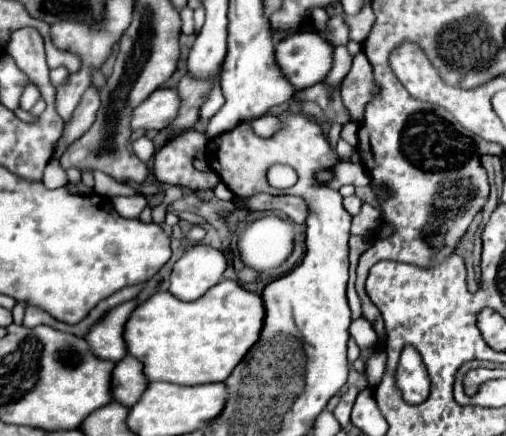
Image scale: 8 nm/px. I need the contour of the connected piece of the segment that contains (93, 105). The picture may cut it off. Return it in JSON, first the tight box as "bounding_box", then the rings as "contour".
{"bounding_box":[51,88,99,160],"contour":[[[89,88],[89,90],[83,94],[79,106],[75,108],[73,118],[71,118],[69,122],[65,122],[63,132],[61,132],[61,138],[59,138],[59,140],[55,142],[55,146],[53,146],[51,160],[61,158],[61,154],[63,154],[77,138],[81,138],[81,136],[91,128],[91,124],[95,122],[97,110],[99,110],[99,92],[97,92],[95,88]]]}

